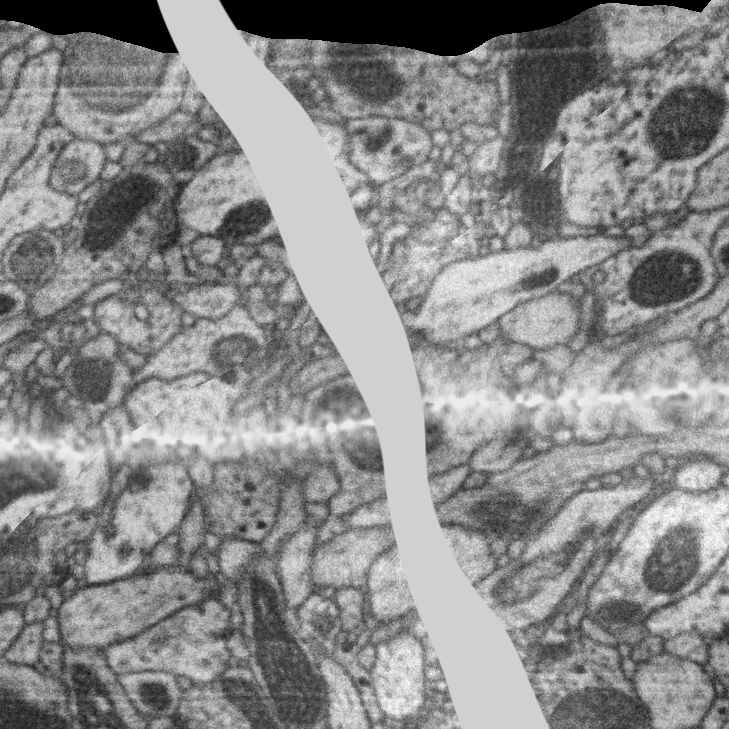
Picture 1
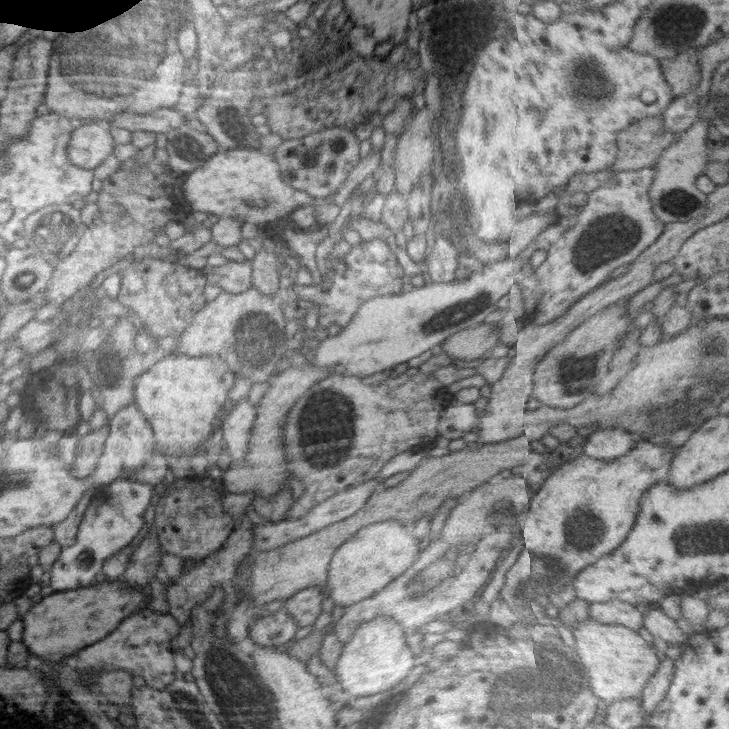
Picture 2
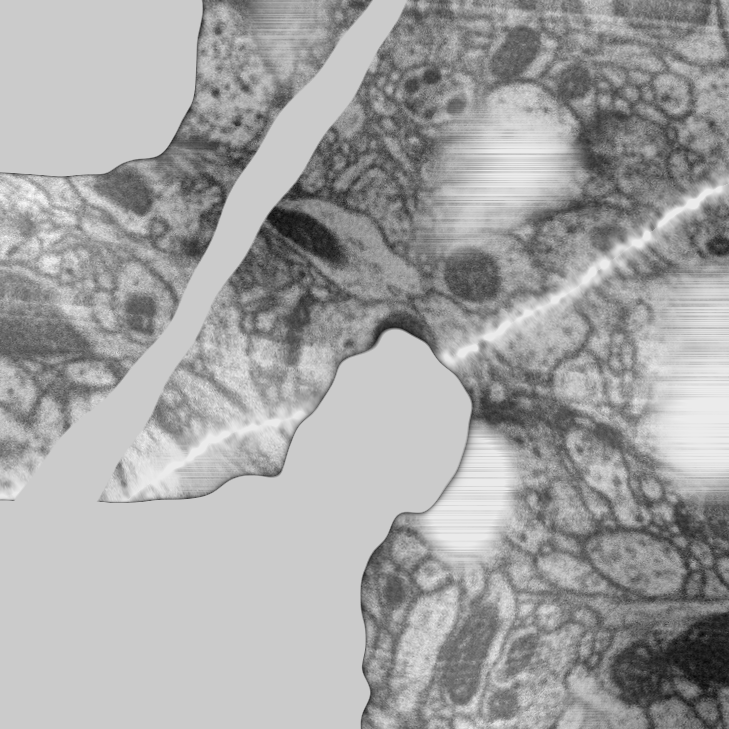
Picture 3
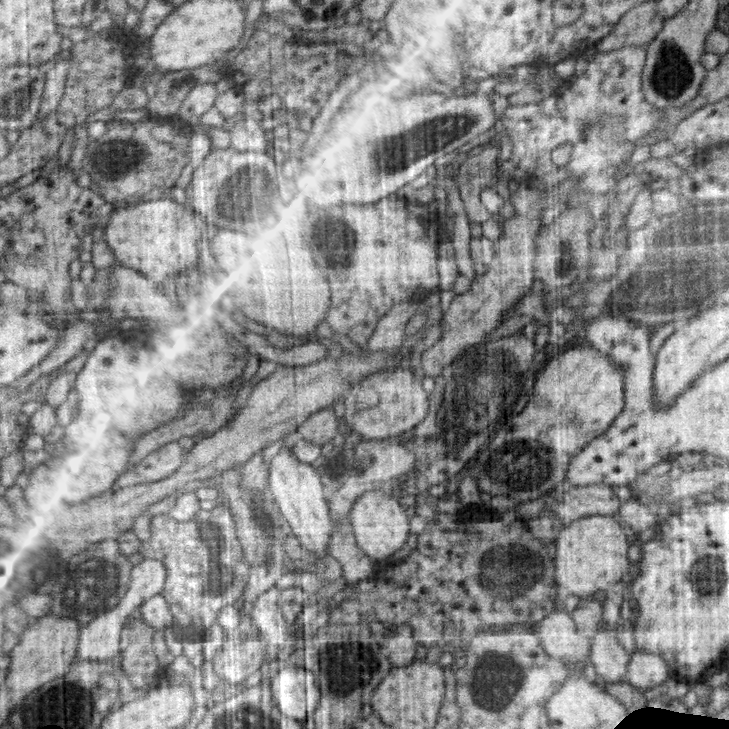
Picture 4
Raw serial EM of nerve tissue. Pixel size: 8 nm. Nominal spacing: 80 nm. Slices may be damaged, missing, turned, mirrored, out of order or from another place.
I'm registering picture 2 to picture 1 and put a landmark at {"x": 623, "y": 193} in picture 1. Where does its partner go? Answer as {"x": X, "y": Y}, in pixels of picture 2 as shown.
{"x": 542, "y": 155}

